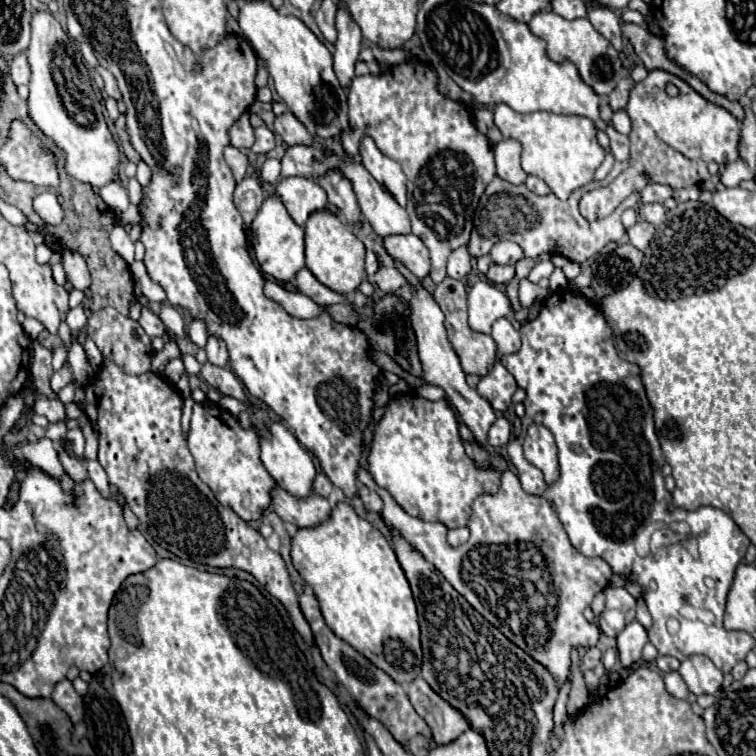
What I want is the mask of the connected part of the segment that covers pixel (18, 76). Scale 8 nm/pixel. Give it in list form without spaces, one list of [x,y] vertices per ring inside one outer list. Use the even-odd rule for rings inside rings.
[[[18,54],[10,60],[10,76],[12,76],[14,84],[28,84],[30,68],[26,62],[26,54]]]

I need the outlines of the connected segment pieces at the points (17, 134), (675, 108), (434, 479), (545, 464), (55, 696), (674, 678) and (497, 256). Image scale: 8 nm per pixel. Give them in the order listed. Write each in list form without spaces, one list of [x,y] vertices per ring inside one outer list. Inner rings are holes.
[[[12,122],[12,132],[6,142],[6,170],[16,180],[26,180],[38,186],[56,188],[58,172],[52,152],[44,152],[42,142],[20,122]]]
[[[654,70],[648,74],[646,80],[634,84],[626,111],[632,124],[630,164],[624,172],[620,172],[614,178],[612,184],[594,188],[582,196],[580,212],[586,220],[598,220],[612,214],[624,198],[628,198],[636,190],[642,190],[644,184],[650,182],[670,184],[676,190],[703,183],[711,178],[711,174],[707,166],[700,167],[700,164],[696,164],[698,158],[702,158],[704,162],[714,160],[718,164],[734,162],[738,158],[738,136],[740,136],[738,120],[732,118],[728,110],[704,100],[686,82],[664,70]],[[666,84],[674,84],[680,90],[678,96],[668,96]]]
[[[394,396],[374,428],[368,452],[368,472],[392,498],[416,518],[442,522],[446,528],[466,526],[470,504],[478,494],[496,494],[500,474],[492,468],[480,470],[466,456],[458,436],[458,420],[448,400],[430,402],[422,396]]]
[[[532,424],[526,432],[524,444],[528,444],[524,448],[526,460],[532,460],[536,468],[544,470],[546,482],[554,482],[558,478],[558,458],[552,432],[542,424]]]
[[[62,680],[56,684],[54,692],[52,692],[52,700],[56,702],[56,706],[60,706],[72,720],[72,724],[78,724],[84,716],[84,706],[82,706],[82,698],[80,694],[74,690],[70,680]]]
[[[668,672],[668,674],[664,676],[664,684],[666,684],[666,690],[668,690],[674,698],[687,699],[689,696],[688,688],[686,684],[684,684],[684,680],[680,678],[678,672]]]
[[[500,240],[500,244],[492,246],[490,256],[496,264],[516,264],[524,254],[522,254],[522,248],[516,242]]]

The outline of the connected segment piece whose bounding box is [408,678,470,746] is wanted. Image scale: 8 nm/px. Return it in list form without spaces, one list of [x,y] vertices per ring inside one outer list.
[[[416,678],[414,682],[408,684],[408,698],[414,706],[414,710],[418,712],[420,718],[426,720],[426,724],[430,726],[432,730],[432,742],[438,744],[438,746],[444,746],[444,744],[450,744],[452,740],[456,740],[456,736],[460,736],[462,732],[470,730],[470,720],[456,708],[452,708],[444,698],[440,698],[424,678]]]

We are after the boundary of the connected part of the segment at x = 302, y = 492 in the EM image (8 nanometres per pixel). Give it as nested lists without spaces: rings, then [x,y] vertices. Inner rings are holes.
[[[272,422],[270,424],[270,432],[272,432],[270,440],[260,440],[264,468],[276,480],[276,484],[280,488],[284,488],[288,494],[292,494],[296,498],[302,498],[302,500],[308,498],[308,496],[312,496],[314,494],[316,468],[314,468],[314,462],[312,462],[310,454],[300,446],[300,442],[296,440],[296,436],[284,424]]]

